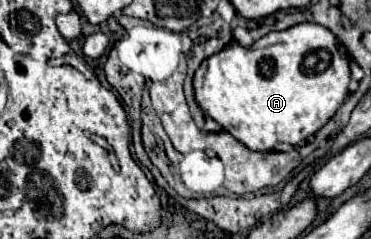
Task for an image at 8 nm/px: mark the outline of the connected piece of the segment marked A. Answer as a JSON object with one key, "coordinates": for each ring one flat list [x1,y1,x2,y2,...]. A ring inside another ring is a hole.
{"coordinates":[[299,23,299,25,293,25,291,29,285,29,285,31,271,31,267,33,265,37,261,37,259,41,255,41,251,47,241,47,237,43,233,45,227,45,225,49,221,49,219,53,207,57,199,69,195,71,195,77,193,77,193,91,195,91,195,99,199,103,199,107,203,109,203,113,207,117,211,117,213,121,217,121,227,133,231,133,239,143,243,143,247,149,251,151,273,151,277,143,291,143,291,145,297,145,299,141,315,135,333,115,335,111,339,109,339,105,349,97,349,83,351,83,351,73,349,73,349,57,341,51,339,47,339,41,335,39,335,35,325,29,323,25,317,25,317,23]]}

